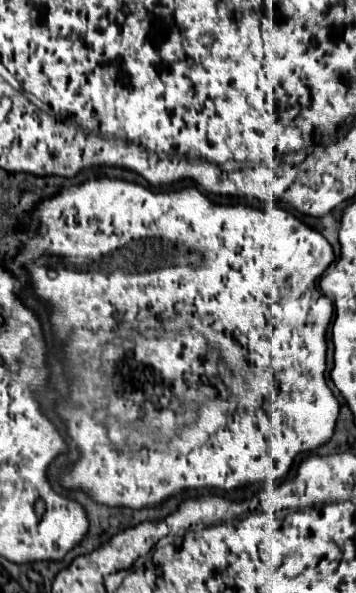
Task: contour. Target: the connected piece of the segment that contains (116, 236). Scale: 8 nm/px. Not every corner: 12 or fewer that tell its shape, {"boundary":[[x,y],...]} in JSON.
{"boundary":[[108,177],[16,261],[54,327],[266,335],[278,395],[188,455],[78,441],[110,507],[286,477],[332,437],[334,253],[278,206]]}

